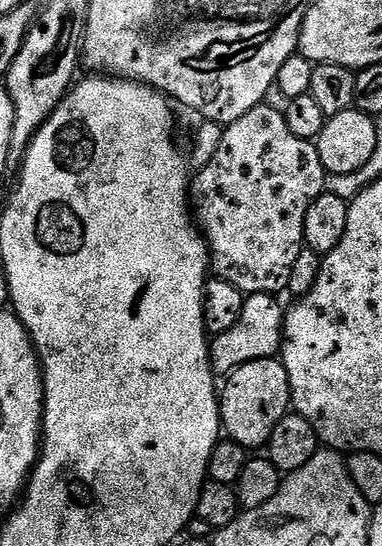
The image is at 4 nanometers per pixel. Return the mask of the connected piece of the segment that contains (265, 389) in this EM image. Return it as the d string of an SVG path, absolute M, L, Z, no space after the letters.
M281 359L257 360L240 366L236 371L225 377L220 388L220 407L222 409L222 427L229 439L235 440L241 448L253 450L253 448L265 449L272 438L272 430L291 411L290 383L288 382L288 370L284 370Z

